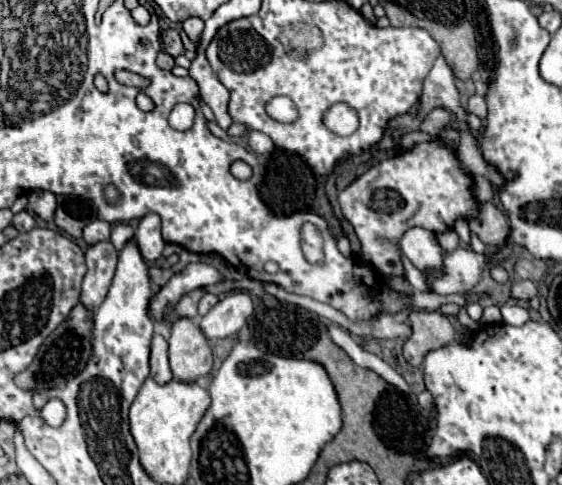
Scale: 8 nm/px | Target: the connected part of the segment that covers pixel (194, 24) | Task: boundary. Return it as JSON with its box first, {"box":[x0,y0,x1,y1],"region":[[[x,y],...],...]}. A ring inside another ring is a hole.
{"box":[181,17,203,41],"region":[[[189,17],[189,19],[185,19],[185,21],[181,23],[181,27],[183,27],[183,31],[185,31],[193,41],[197,41],[199,35],[201,35],[201,31],[203,31],[203,21],[201,21],[199,17]]]}

